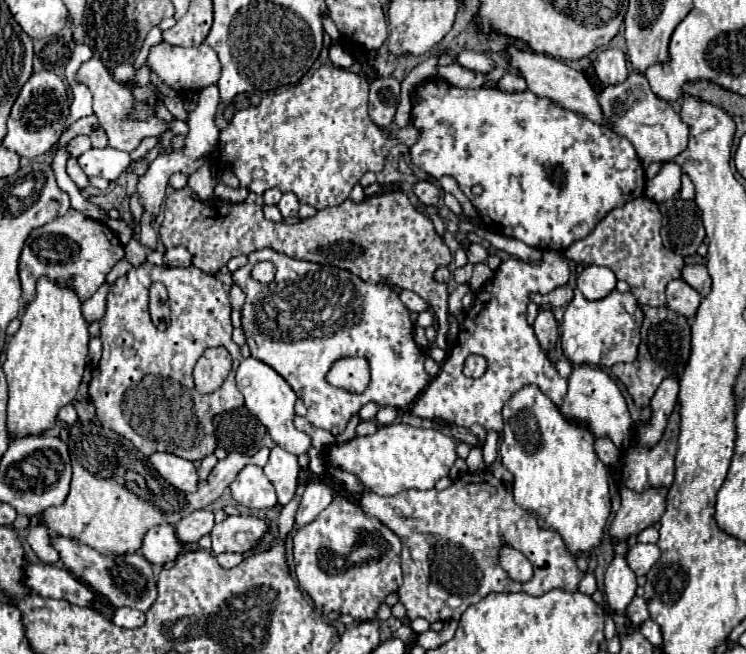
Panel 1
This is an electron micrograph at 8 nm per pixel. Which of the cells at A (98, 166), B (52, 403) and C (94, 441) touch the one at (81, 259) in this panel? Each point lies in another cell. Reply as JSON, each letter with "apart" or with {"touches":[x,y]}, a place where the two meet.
{"A":"apart","B":{"touches":[55,283]},"C":"apart"}

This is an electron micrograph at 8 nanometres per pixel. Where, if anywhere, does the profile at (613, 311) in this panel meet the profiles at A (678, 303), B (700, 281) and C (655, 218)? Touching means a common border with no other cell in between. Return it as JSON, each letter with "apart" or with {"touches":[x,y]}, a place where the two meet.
{"A":"apart","B":"apart","C":{"touches":[634,296]}}

